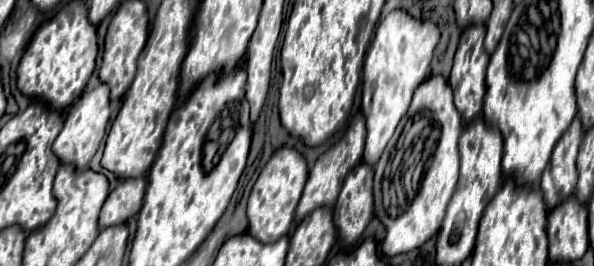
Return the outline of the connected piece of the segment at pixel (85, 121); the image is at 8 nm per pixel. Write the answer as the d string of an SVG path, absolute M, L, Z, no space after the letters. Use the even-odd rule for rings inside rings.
M101 83L97 89L93 91L85 91L77 103L73 103L67 109L67 117L65 117L65 127L59 133L59 137L53 143L53 151L59 157L61 163L71 163L77 171L85 171L89 161L93 159L93 155L97 153L105 131L107 131L107 123L109 123L109 85Z

